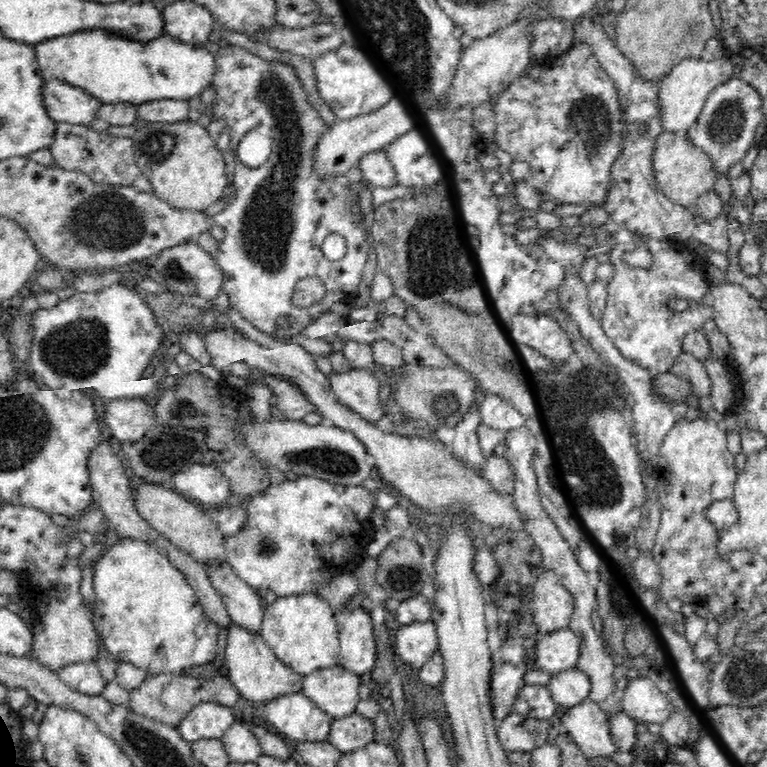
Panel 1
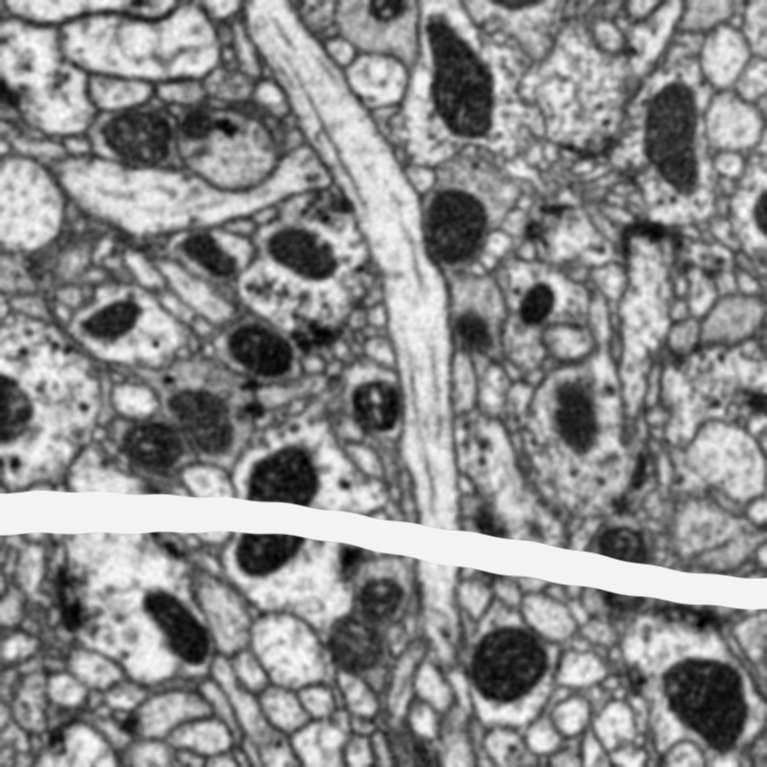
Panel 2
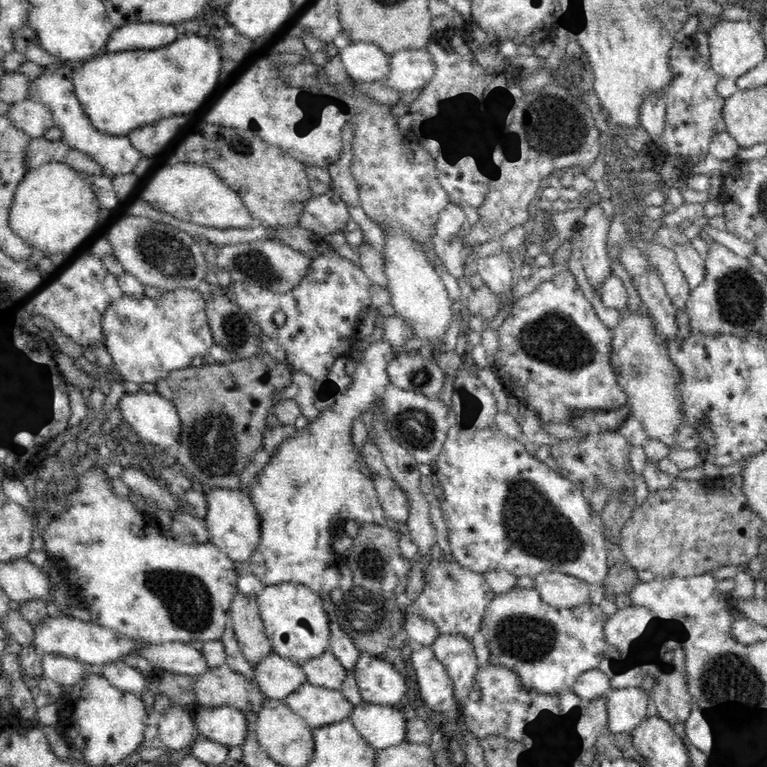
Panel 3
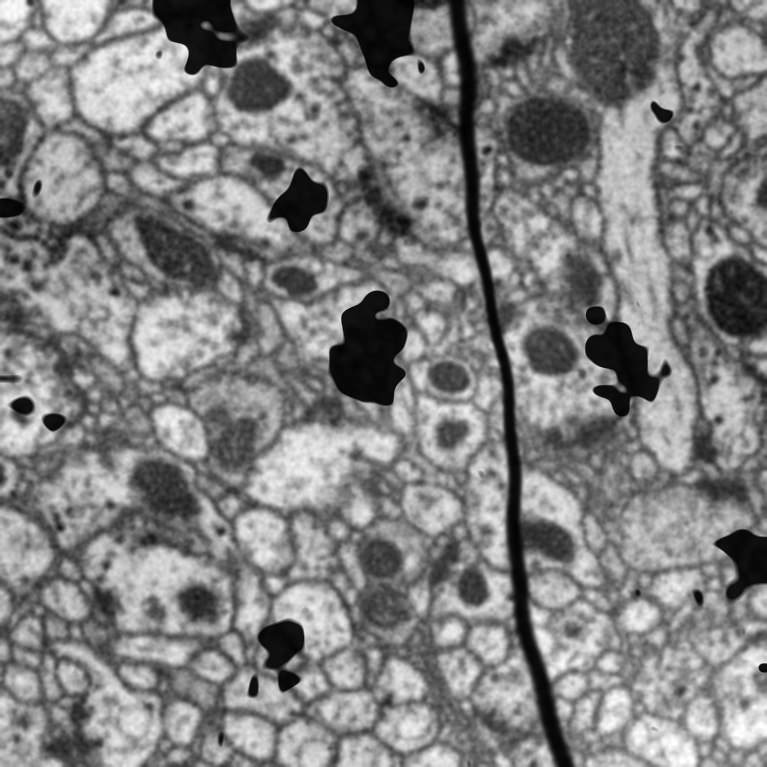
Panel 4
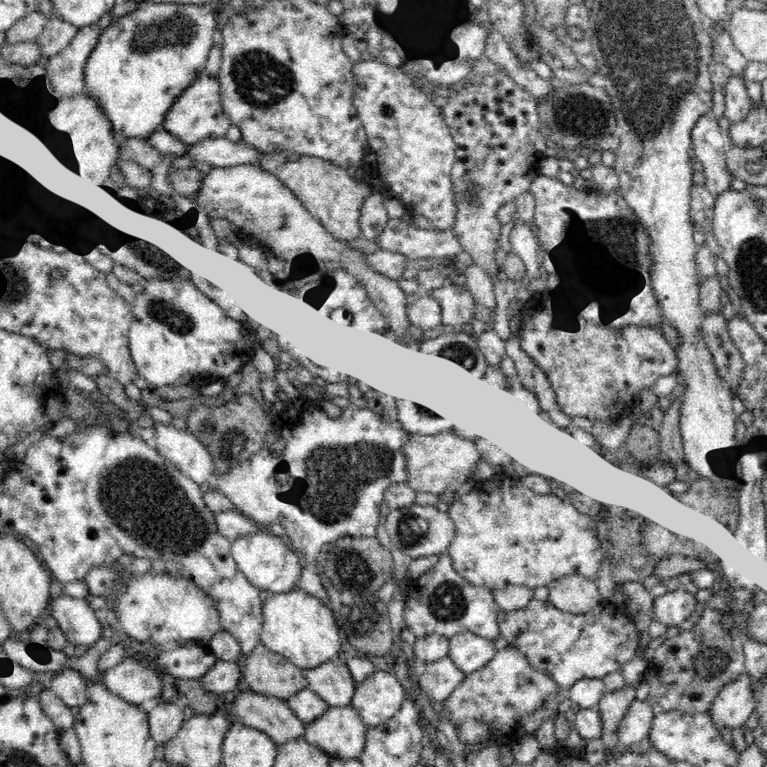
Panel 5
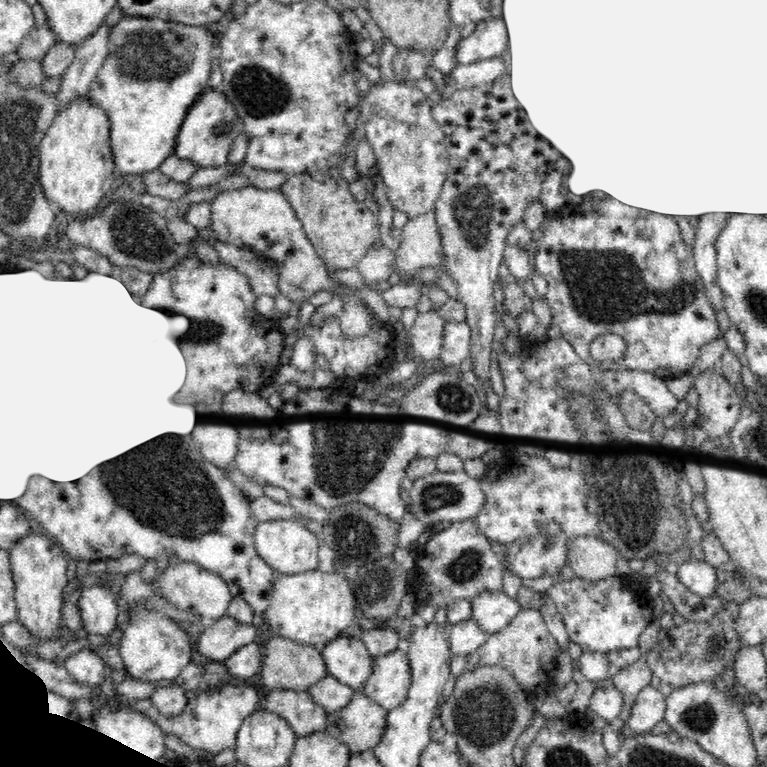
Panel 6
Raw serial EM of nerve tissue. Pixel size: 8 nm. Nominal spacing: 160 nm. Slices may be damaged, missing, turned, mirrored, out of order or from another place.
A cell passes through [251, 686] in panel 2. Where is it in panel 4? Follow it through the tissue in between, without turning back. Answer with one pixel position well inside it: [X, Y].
[309, 683]

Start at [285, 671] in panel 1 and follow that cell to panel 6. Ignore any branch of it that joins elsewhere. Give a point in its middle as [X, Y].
[361, 726]

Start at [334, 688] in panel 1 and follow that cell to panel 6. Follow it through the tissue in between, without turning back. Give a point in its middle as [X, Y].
[348, 660]

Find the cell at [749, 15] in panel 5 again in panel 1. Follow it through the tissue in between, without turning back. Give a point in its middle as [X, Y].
[682, 94]

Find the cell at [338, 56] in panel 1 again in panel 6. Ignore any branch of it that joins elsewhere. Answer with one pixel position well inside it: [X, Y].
[490, 40]

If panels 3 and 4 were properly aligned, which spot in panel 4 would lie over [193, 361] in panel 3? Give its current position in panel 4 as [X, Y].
[210, 369]

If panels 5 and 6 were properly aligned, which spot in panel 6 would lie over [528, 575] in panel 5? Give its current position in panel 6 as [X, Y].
[539, 543]

